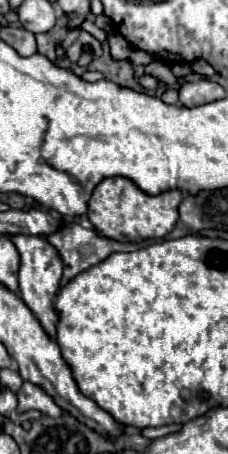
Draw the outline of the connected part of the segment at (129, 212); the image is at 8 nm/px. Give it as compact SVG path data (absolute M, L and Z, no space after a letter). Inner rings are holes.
M111 177L111 179L101 181L95 187L95 191L93 191L91 199L89 199L87 215L89 215L89 221L93 223L97 235L105 235L107 239L117 239L121 243L123 241L143 241L143 239L161 239L161 237L165 237L165 235L169 235L173 231L173 227L175 227L175 223L179 219L177 209L179 209L181 199L183 199L181 191L165 191L161 195L151 197L151 195L143 193L133 181L129 181L125 177Z

